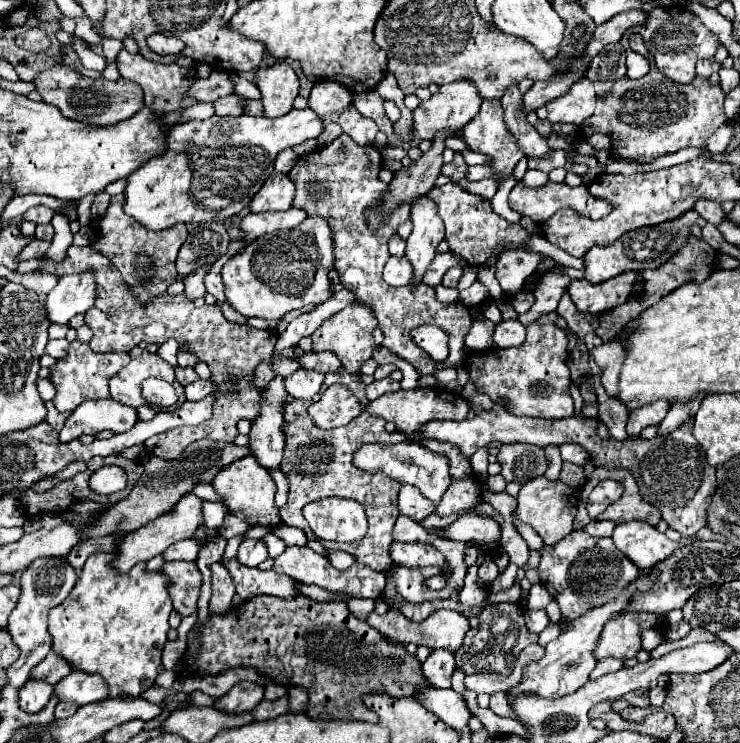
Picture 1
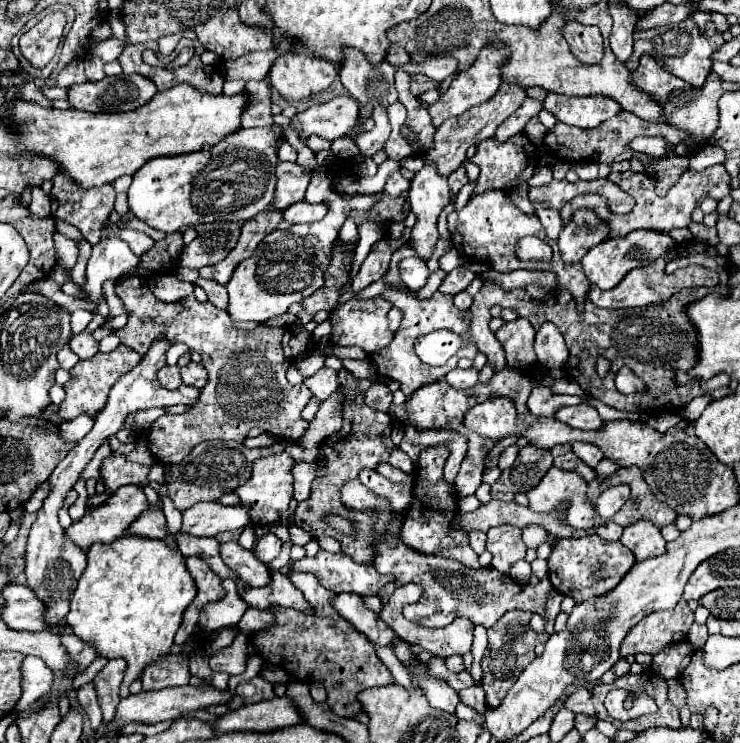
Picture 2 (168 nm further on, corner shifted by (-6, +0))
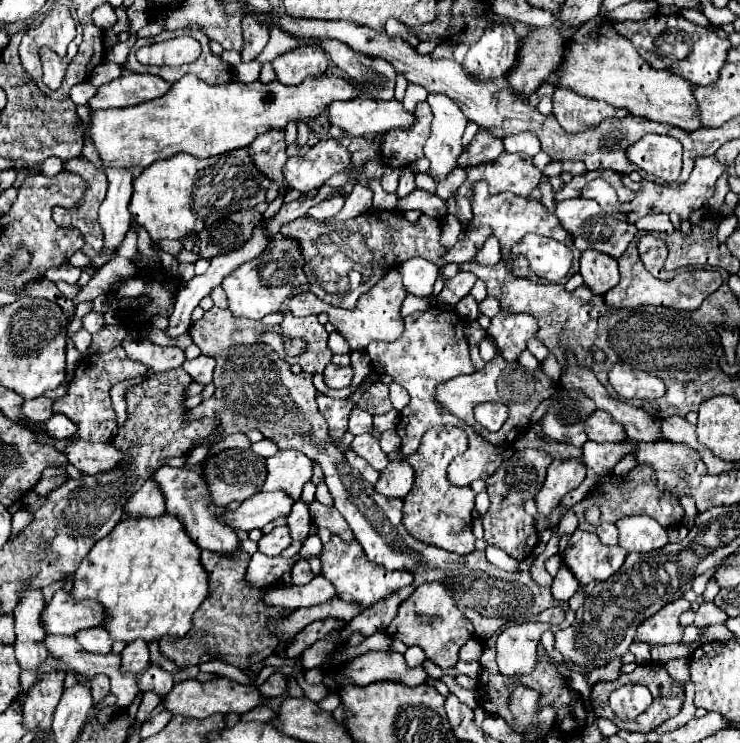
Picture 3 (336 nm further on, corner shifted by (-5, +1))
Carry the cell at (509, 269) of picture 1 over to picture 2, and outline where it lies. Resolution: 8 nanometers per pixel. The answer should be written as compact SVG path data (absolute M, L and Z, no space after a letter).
M578 212L578 216L574 216L574 220L562 228L558 238L562 262L580 262L592 246L606 238L606 224L596 218L594 212Z

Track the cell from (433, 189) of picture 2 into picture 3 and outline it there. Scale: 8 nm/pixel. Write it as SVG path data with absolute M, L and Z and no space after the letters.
M431 93L427 103L435 117L431 123L431 137L425 143L425 157L431 161L431 169L437 175L435 181L441 181L453 171L453 163L463 149L461 137L467 117L459 105L443 93Z

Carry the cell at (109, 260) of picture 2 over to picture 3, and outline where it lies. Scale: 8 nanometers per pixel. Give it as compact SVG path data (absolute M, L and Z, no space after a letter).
M105 167L105 175L109 191L99 207L99 223L105 231L105 251L101 251L101 255L111 255L129 231L131 215L127 205L133 195L133 173L123 167Z

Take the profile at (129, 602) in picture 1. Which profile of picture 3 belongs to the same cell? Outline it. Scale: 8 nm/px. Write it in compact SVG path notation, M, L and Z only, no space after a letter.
M165 513L161 517L129 515L105 539L101 539L89 551L89 555L85 555L79 569L75 571L71 595L77 603L83 599L97 599L99 603L103 603L107 613L105 629L113 635L115 641L129 643L137 637L143 637L149 643L167 633L175 637L183 637L193 627L191 625L193 613L209 595L209 577L201 565L199 555L201 549L193 543L183 523L175 515L171 513Z

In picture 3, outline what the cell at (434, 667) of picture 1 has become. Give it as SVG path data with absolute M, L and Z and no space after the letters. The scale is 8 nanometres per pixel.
M459 661L455 669L457 669L457 673L469 675L469 677L477 677L479 671L481 671L481 665L479 665L479 661Z

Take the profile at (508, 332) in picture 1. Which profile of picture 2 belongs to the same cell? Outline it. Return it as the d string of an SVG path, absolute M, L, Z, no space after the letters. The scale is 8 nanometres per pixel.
M526 318L504 322L504 326L498 328L496 338L506 350L506 360L510 368L526 368L534 364L534 328Z

